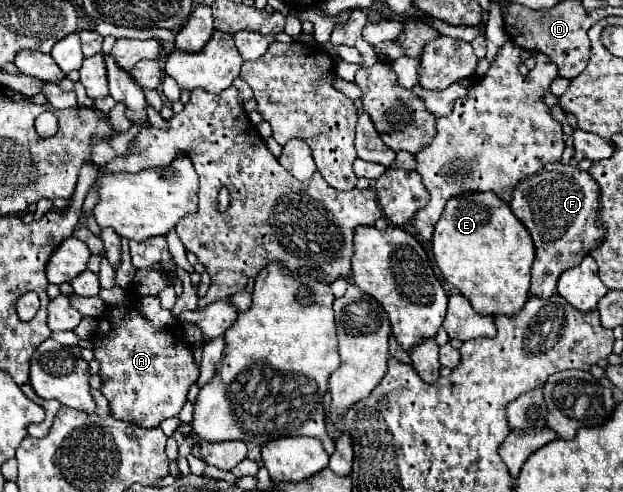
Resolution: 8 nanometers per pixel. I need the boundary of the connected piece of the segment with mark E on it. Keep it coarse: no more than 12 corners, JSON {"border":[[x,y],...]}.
{"border":[[452,197],[434,259],[480,315],[528,301],[534,243],[508,203]]}

